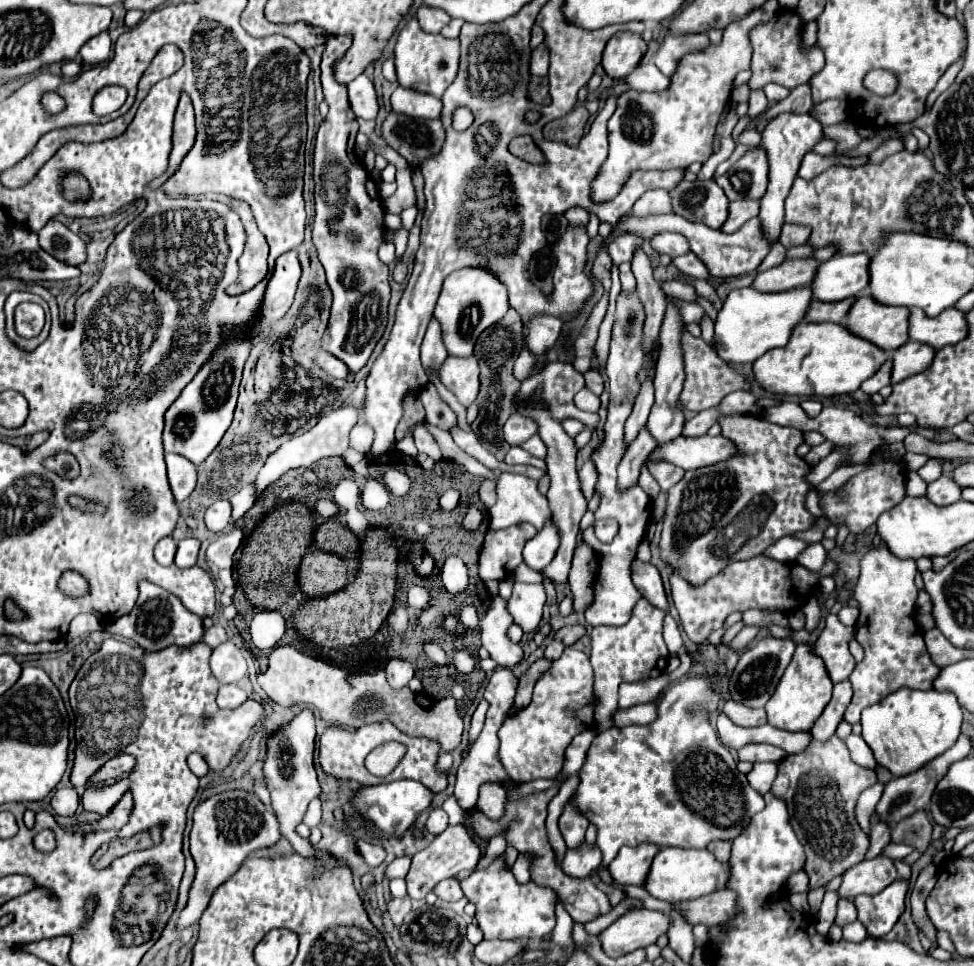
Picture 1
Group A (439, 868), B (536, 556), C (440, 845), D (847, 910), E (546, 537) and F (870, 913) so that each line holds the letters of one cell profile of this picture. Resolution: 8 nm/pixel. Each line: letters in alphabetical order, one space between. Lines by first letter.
A C
B E
D
F

